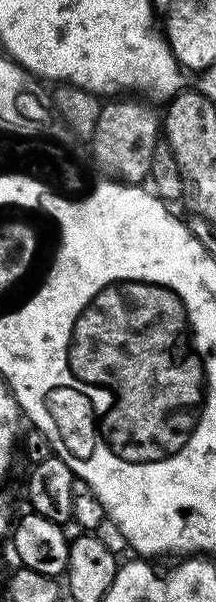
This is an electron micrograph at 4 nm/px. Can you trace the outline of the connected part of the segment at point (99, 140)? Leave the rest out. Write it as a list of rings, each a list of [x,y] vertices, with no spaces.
[[[111,99],[102,106],[93,138],[93,157],[106,172],[120,182],[139,183],[144,180],[142,177],[146,178],[150,174],[151,160],[161,143],[161,117],[143,102],[146,100],[127,100],[131,99]]]

